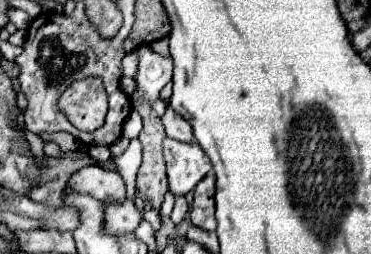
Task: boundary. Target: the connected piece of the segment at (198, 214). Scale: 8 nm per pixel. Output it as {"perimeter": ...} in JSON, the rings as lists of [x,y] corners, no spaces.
{"perimeter":[[[209,172],[195,188],[193,210],[191,210],[193,226],[199,226],[207,232],[215,232],[215,174]]]}

